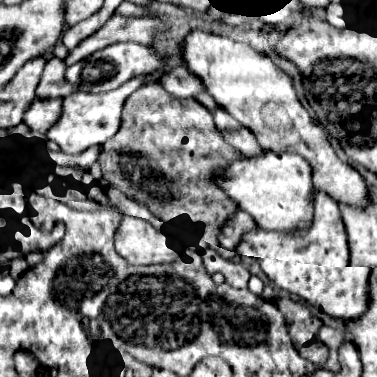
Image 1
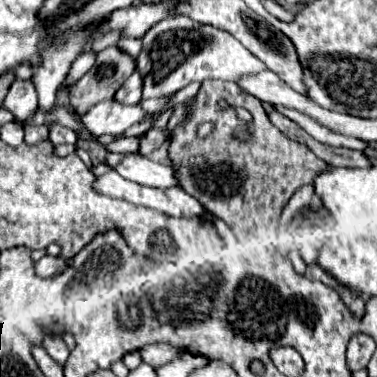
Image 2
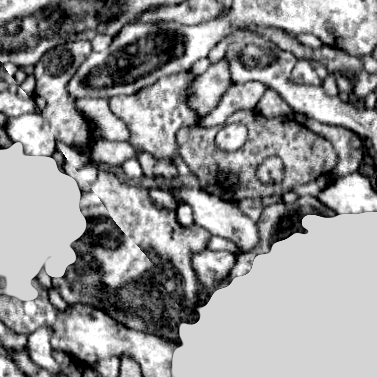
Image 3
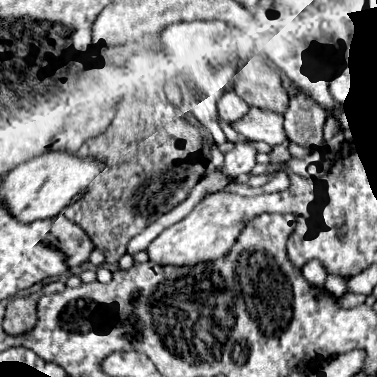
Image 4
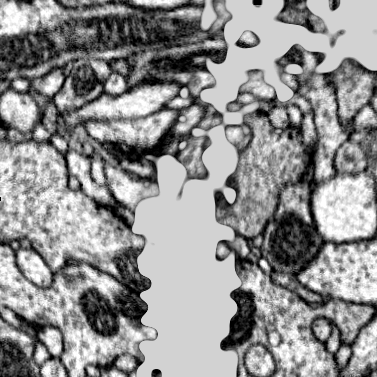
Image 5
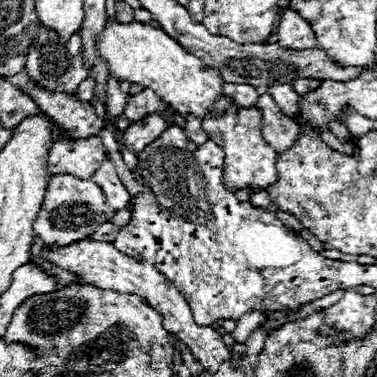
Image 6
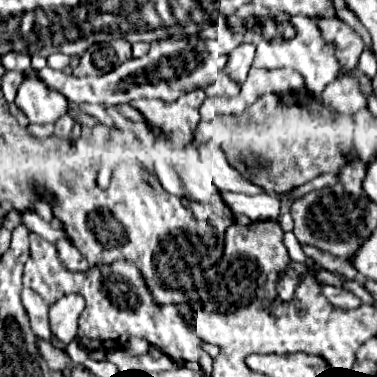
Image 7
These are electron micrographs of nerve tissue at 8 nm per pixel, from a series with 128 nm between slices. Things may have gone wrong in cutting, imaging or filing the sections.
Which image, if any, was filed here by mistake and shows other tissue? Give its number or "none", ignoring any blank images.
6

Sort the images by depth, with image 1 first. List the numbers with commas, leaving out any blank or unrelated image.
1, 4, 2, 5, 7, 3

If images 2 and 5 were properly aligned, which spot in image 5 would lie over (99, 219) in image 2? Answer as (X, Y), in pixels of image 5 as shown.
(70, 228)

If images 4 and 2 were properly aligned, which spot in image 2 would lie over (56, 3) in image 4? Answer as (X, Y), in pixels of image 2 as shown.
(312, 32)

